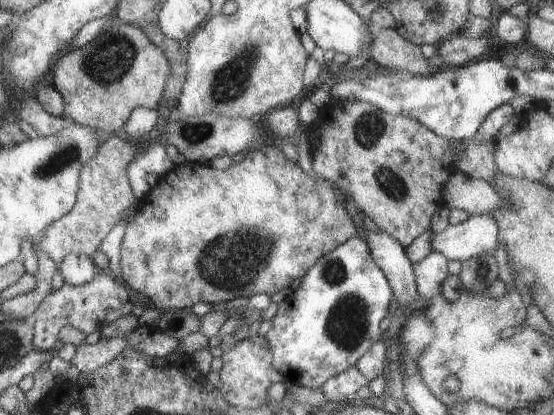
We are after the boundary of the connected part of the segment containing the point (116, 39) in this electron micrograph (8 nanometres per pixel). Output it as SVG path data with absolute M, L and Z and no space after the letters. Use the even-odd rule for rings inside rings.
M113 16L107 30L100 32L81 47L69 49L67 53L54 61L51 74L46 79L62 97L64 102L62 116L77 124L90 126L98 133L107 136L117 134L119 127L136 107L156 110L168 77L168 62L164 53L140 31L139 27L122 23Z

